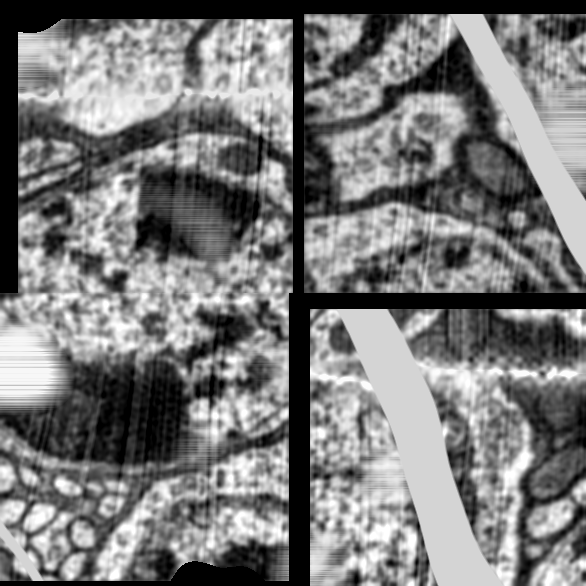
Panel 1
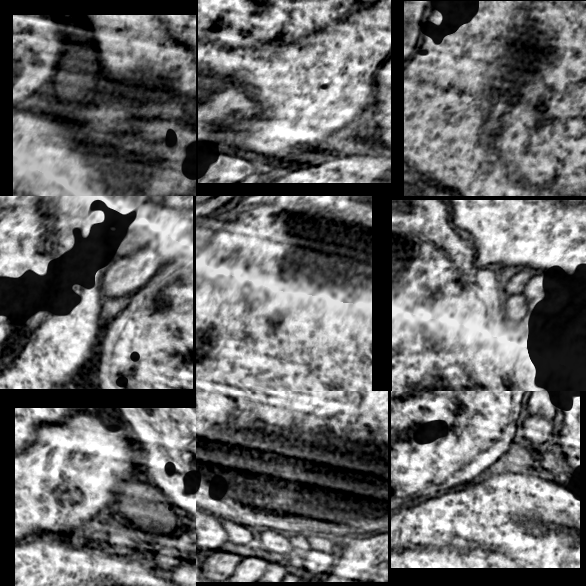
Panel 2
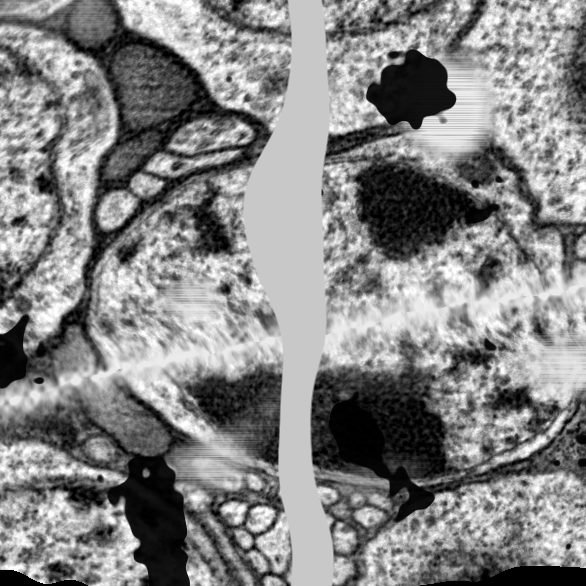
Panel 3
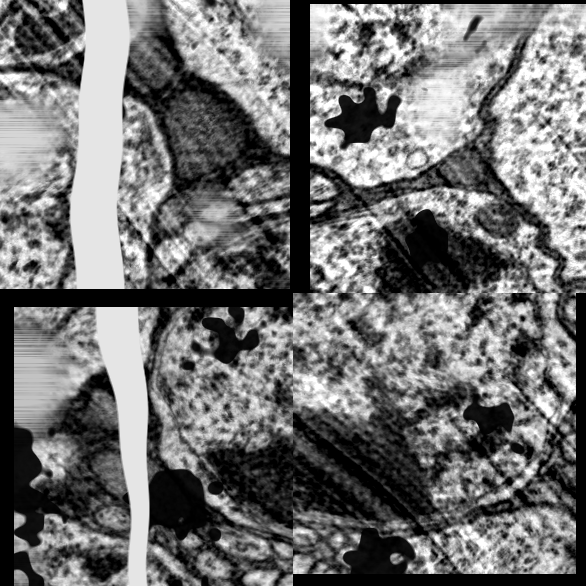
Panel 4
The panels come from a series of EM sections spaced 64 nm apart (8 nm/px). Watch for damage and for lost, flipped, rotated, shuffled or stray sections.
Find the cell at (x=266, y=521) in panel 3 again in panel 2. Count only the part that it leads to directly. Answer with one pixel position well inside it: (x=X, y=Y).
(x=247, y=571)

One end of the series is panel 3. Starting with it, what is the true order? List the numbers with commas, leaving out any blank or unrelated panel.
3, 4, 1, 2

